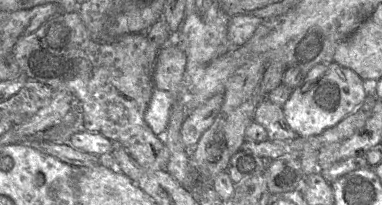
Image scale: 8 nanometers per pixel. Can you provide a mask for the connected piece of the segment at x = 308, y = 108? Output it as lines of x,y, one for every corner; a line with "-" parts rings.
330,62
311,68
284,104
286,122
299,137
319,135
358,108
366,97
364,81
352,70

